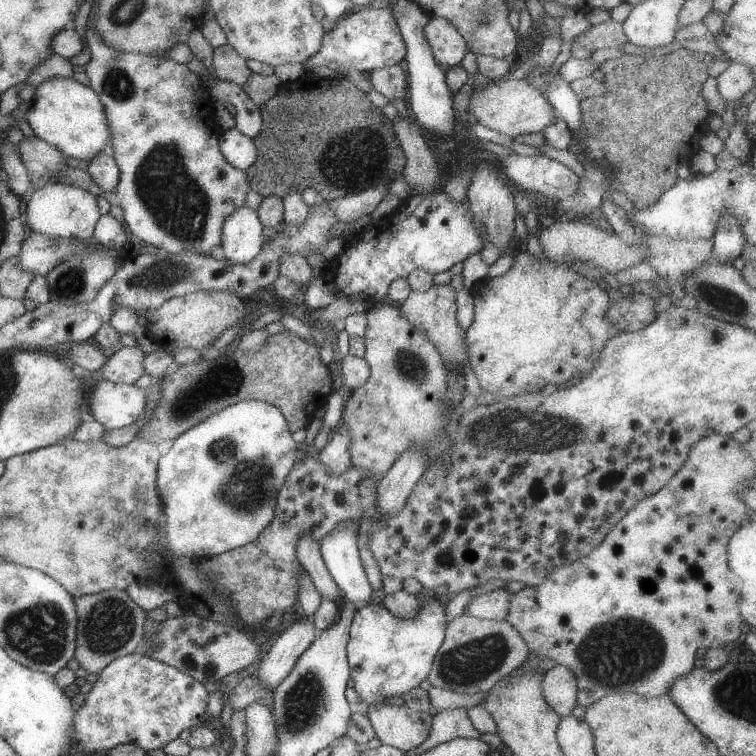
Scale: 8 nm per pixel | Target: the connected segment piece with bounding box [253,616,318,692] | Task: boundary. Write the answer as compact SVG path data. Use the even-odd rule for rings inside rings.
M306 616L303 620L291 623L281 632L259 663L259 667L253 675L266 689L272 692L293 668L299 655L314 641L318 631L312 618L313 616Z

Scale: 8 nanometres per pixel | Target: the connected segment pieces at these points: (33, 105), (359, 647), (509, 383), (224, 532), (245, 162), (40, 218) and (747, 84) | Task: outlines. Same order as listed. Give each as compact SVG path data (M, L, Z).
M53 77L42 80L35 88L29 107L23 114L33 134L61 151L64 156L88 161L99 151L109 148L109 127L103 105L91 87L72 78Z
M432 595L420 599L421 607L410 619L393 616L382 604L367 603L355 611L349 625L350 637L346 644L346 659L350 677L353 680L353 688L360 702L365 704L363 714L366 714L367 708L375 707L375 703L385 703L383 700L391 696L400 697L401 694L411 690L426 678L433 657L444 639L445 627L448 623L443 612L446 600Z
M512 251L513 262L502 275L487 278L471 290L473 321L464 331L469 366L483 392L510 397L535 393L546 384L565 385L584 377L600 356L604 342L617 330L604 314L611 302L600 281L579 276L571 267L535 259L527 251Z
M255 399L242 400L221 410L215 412L211 416L205 418L201 422L195 424L179 436L173 439L171 447L160 455L156 464L156 491L160 495L162 509L164 510L164 531L166 532L166 551L169 551L173 557L189 557L208 559L224 552L233 550L234 548L246 545L257 538L257 535L271 522L274 517L274 508L276 505L276 496L280 486L286 481L287 473L295 464L297 456L295 456L296 442L292 439L292 433L287 428L284 416L272 404L265 401Z
M235 127L223 130L218 143L223 158L236 169L244 171L256 159L256 146L252 139Z
M60 182L45 185L28 193L26 198L25 226L27 230L51 238L88 239L92 236L96 220L101 215L96 205L96 196Z
M731 63L716 77L716 88L725 102L739 100L755 84L753 73L747 65Z

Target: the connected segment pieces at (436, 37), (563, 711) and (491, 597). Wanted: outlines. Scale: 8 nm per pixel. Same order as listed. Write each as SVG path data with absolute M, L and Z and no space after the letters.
M430 17L422 33L438 65L450 71L459 67L459 61L468 48L463 37L448 20Z
M553 664L544 672L540 683L545 702L560 716L569 715L576 705L576 678L563 665Z
M496 589L475 597L465 607L465 615L480 619L502 621L508 613L512 594L507 589Z

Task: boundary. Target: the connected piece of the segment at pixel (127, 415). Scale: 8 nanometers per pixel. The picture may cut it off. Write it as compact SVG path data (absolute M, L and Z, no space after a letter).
M103 380L92 388L88 408L95 421L113 430L127 426L141 416L145 397L144 388Z

